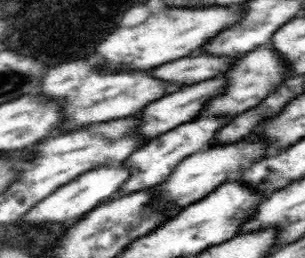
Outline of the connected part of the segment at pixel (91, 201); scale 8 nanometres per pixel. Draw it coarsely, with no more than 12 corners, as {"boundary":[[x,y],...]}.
{"boundary":[[122,164],[88,171],[34,205],[32,225],[80,217],[117,197]]}

